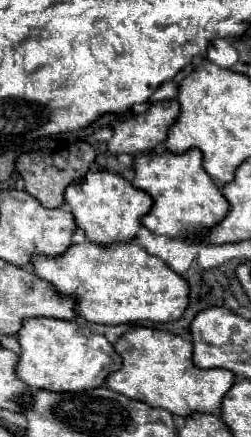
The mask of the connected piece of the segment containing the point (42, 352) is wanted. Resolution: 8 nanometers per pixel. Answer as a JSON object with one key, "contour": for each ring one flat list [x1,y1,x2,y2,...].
{"contour":[[31,318,17,334,21,358,17,376,31,390,51,392,87,392,105,384,105,378,121,368,121,358,105,336,93,334,87,326,53,318]]}

